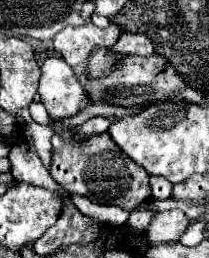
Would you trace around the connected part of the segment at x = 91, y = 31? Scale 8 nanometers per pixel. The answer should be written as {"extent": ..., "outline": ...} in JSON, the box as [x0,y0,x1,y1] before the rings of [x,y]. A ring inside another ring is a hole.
{"extent":[53,22,121,66],"outline":[[[89,22],[83,26],[67,26],[65,30],[61,30],[53,38],[53,48],[65,58],[69,66],[77,66],[87,60],[89,52],[95,46],[113,46],[119,36],[121,30],[117,26],[101,30]]]}

